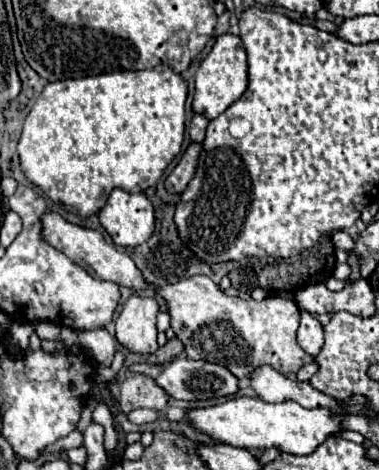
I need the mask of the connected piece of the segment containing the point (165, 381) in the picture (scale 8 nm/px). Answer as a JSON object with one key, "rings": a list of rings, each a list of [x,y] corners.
{"rings":[[[173,359],[157,377],[157,383],[175,399],[199,401],[237,393],[237,377],[215,363]]]}

